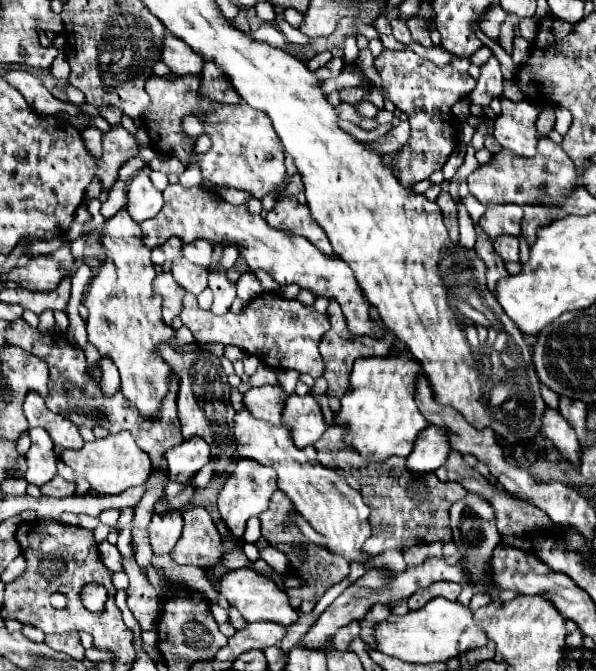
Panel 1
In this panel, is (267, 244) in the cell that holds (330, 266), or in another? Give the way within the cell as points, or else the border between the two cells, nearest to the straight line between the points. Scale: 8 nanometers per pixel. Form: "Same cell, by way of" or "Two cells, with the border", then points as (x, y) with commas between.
Same cell, by way of (298, 255)

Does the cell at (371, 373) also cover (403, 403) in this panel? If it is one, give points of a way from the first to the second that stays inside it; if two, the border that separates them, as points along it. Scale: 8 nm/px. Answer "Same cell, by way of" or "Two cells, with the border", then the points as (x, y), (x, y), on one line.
Same cell, by way of (394, 381)

